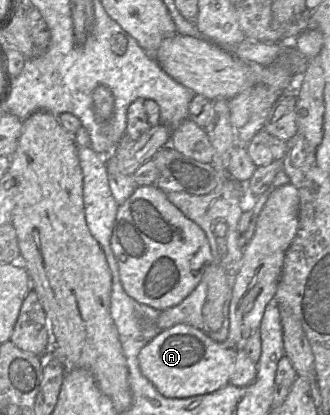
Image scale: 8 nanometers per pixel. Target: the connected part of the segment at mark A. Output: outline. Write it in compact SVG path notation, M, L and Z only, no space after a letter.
M289 182L276 188L260 212L255 234L243 248L241 266L229 306L229 333L223 342L212 340L202 330L177 324L161 330L139 352L141 373L166 398L189 398L212 393L229 384L237 354L248 338L259 331L266 306L275 298L286 252L296 236L299 221L299 194Z

